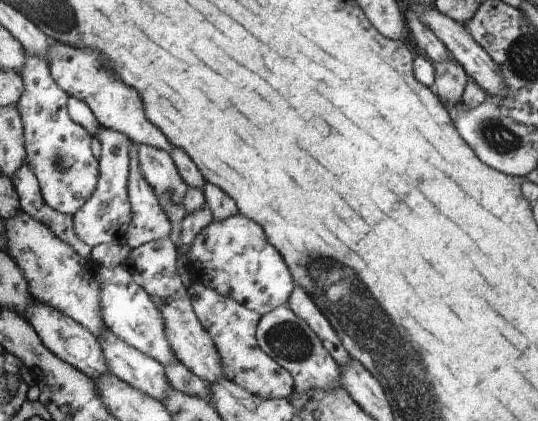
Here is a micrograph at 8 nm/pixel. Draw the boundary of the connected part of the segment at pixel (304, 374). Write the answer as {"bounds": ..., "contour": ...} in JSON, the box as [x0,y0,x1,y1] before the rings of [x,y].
{"bounds":[257,305,343,392],"contour":[[[287,305],[261,316],[258,323],[257,340],[259,347],[275,359],[279,366],[285,367],[294,376],[294,390],[311,392],[311,390],[335,390],[343,388],[341,382],[342,367],[333,360],[331,354],[323,347],[317,334],[309,324],[296,316]]]}

